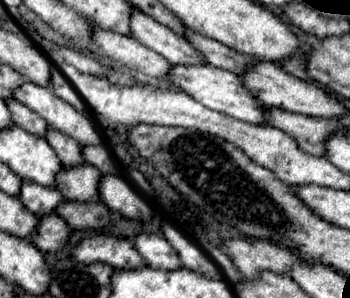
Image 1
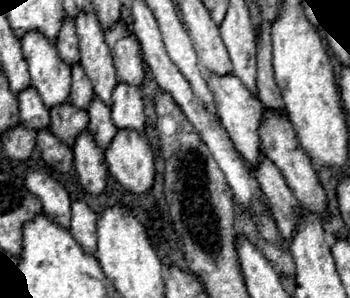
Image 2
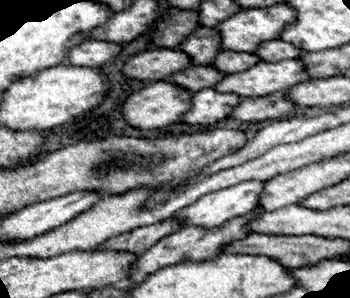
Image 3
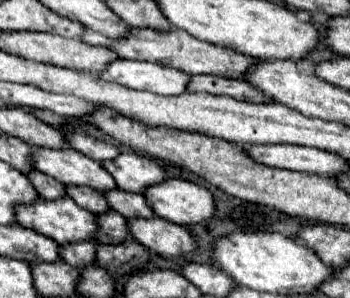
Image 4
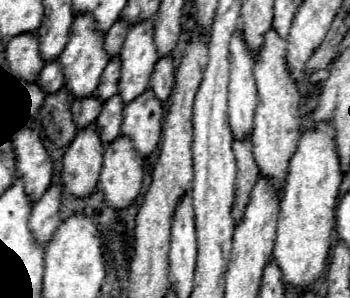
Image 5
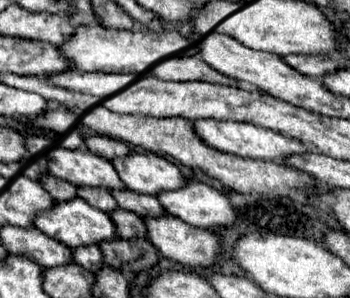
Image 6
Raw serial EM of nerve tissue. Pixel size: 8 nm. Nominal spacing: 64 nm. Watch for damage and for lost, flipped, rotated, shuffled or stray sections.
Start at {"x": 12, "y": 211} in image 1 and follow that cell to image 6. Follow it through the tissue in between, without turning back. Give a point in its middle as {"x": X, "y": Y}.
{"x": 68, "y": 285}

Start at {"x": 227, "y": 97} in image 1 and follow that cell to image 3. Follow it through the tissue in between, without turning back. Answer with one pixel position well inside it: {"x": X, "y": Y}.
{"x": 218, "y": 206}

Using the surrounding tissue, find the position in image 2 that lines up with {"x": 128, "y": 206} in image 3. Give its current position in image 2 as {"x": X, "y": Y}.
{"x": 236, "y": 191}

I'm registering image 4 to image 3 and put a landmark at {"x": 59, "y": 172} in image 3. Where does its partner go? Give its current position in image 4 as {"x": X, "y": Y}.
{"x": 286, "y": 190}

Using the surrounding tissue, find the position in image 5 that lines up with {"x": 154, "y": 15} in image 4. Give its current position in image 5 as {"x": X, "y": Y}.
{"x": 305, "y": 110}

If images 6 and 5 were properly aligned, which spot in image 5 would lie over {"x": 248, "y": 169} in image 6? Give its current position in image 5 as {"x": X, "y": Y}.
{"x": 158, "y": 230}

